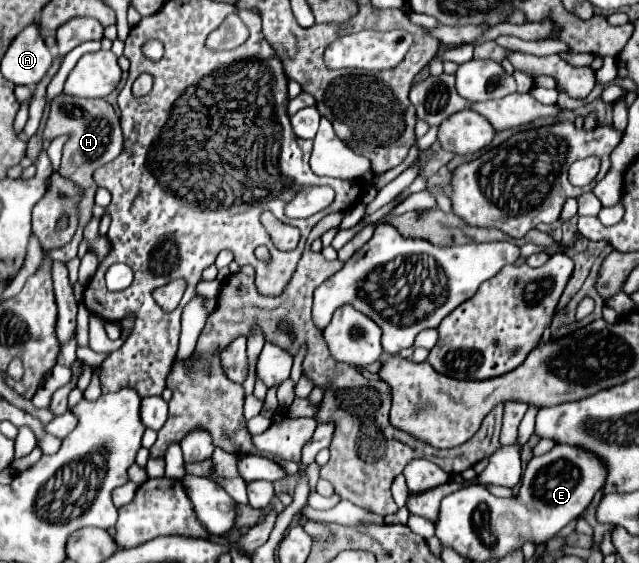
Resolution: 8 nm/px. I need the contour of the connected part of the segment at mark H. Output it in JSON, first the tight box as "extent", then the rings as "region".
{"extent":[44,94,122,262],"region":[[[58,94],[50,100],[50,114],[46,120],[46,128],[44,128],[44,138],[46,140],[54,140],[56,136],[68,136],[66,144],[64,144],[64,152],[62,152],[62,164],[60,164],[60,174],[68,180],[72,180],[76,186],[82,188],[82,198],[78,202],[78,230],[74,234],[74,238],[62,246],[56,248],[52,252],[48,252],[46,256],[50,260],[62,260],[68,262],[70,258],[74,258],[78,254],[78,244],[82,240],[82,230],[86,226],[86,222],[92,216],[92,206],[94,206],[94,192],[96,192],[96,182],[92,180],[92,174],[96,168],[112,162],[120,152],[122,152],[122,130],[120,130],[120,120],[114,112],[114,108],[102,100],[102,98],[76,98],[76,96],[68,96],[68,94]]]}

